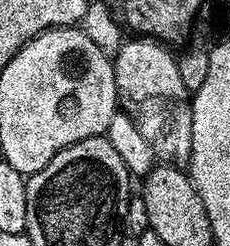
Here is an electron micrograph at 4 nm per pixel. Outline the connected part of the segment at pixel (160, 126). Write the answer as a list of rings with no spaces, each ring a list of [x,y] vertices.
[[[130,38],[118,53],[113,53],[112,63],[114,65],[114,77],[116,78],[116,90],[118,91],[118,103],[121,111],[126,113],[128,118],[132,118],[132,122],[136,126],[136,130],[140,130],[140,134],[144,138],[148,138],[148,142],[153,146],[155,153],[163,161],[166,162],[186,162],[189,161],[190,151],[192,150],[192,110],[190,109],[190,102],[192,99],[191,93],[186,91],[184,81],[180,79],[180,70],[178,69],[178,62],[175,53],[170,53],[171,50],[165,43],[161,43],[156,39],[151,38]]]

